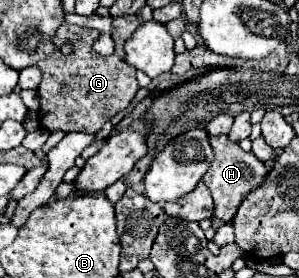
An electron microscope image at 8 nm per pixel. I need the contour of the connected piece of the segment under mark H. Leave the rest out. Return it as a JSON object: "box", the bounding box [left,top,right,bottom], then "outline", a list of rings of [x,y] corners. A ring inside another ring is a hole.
{"box":[203,135,267,221],"outline":[[[217,135],[217,137],[209,137],[209,143],[213,147],[213,153],[215,153],[215,159],[211,161],[209,165],[209,171],[205,173],[203,181],[205,185],[209,187],[211,191],[211,197],[213,197],[213,215],[221,221],[231,221],[233,215],[237,213],[237,207],[241,203],[241,195],[245,191],[251,191],[251,189],[257,189],[265,177],[267,177],[267,169],[265,165],[253,155],[253,153],[247,153],[243,151],[237,143],[229,141],[227,135]]]}

